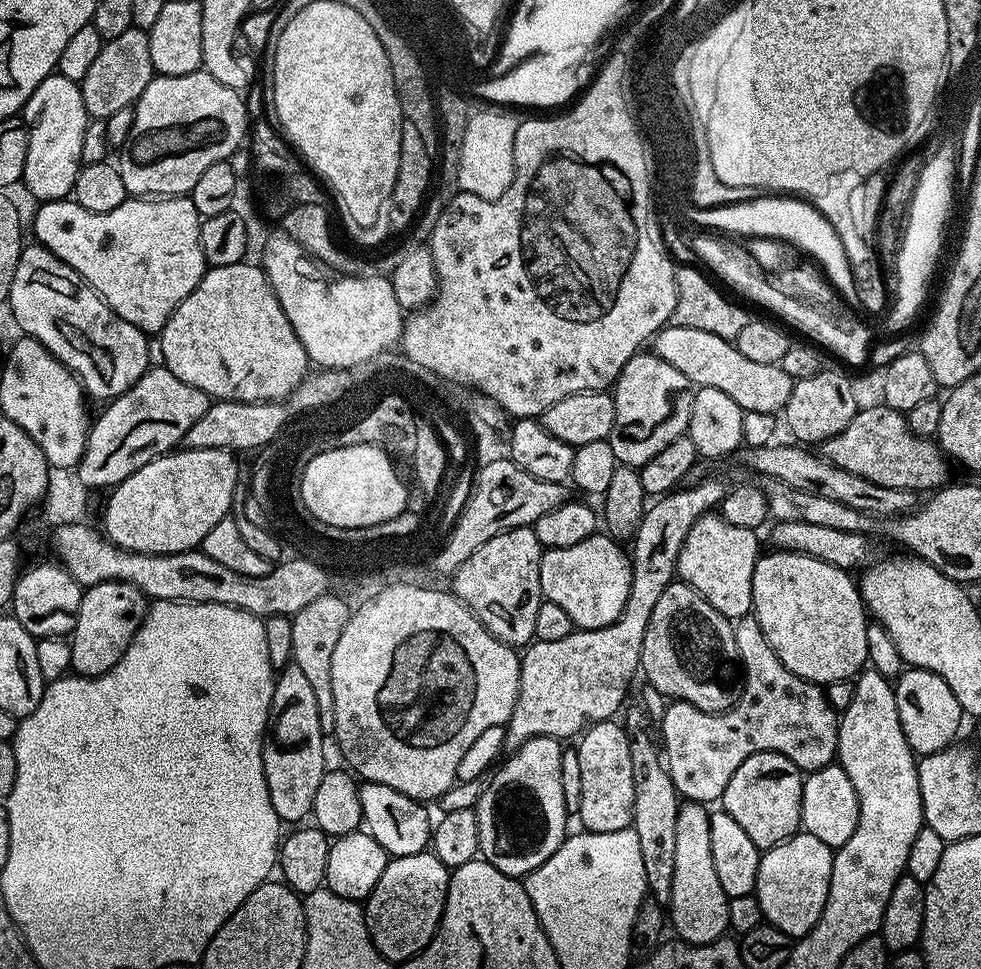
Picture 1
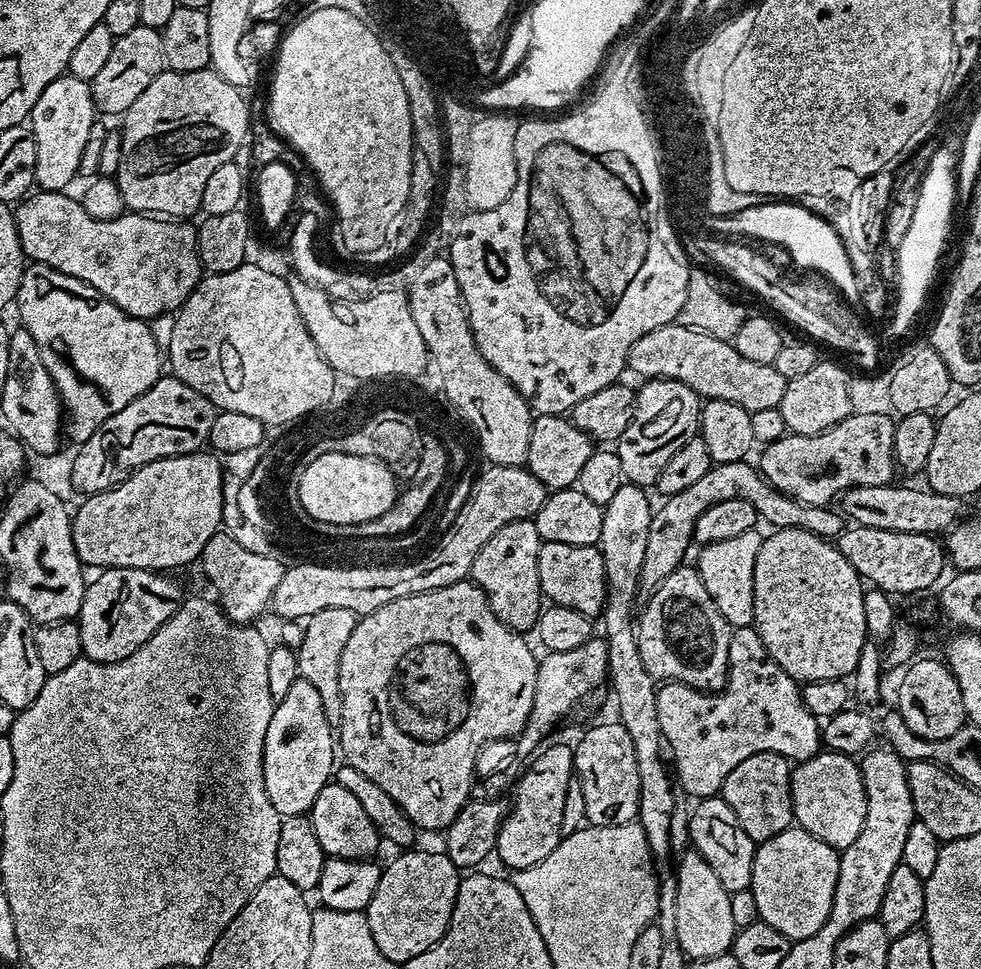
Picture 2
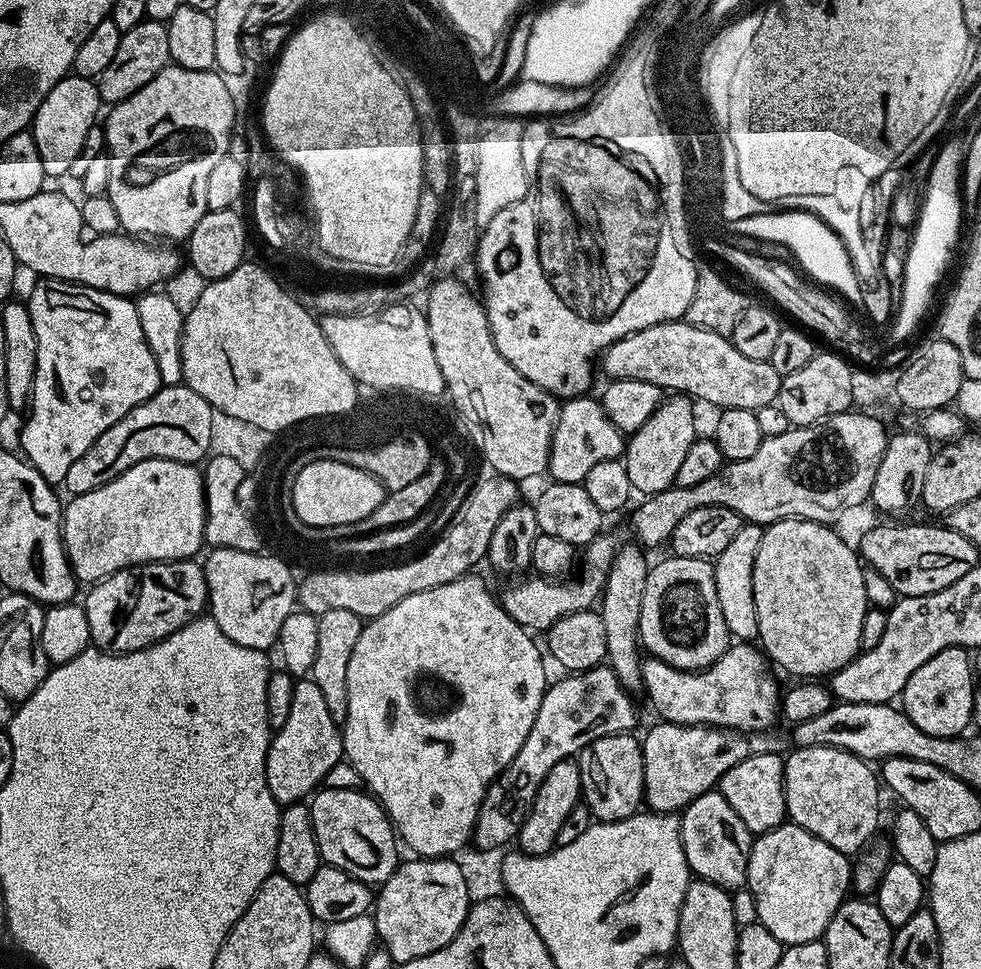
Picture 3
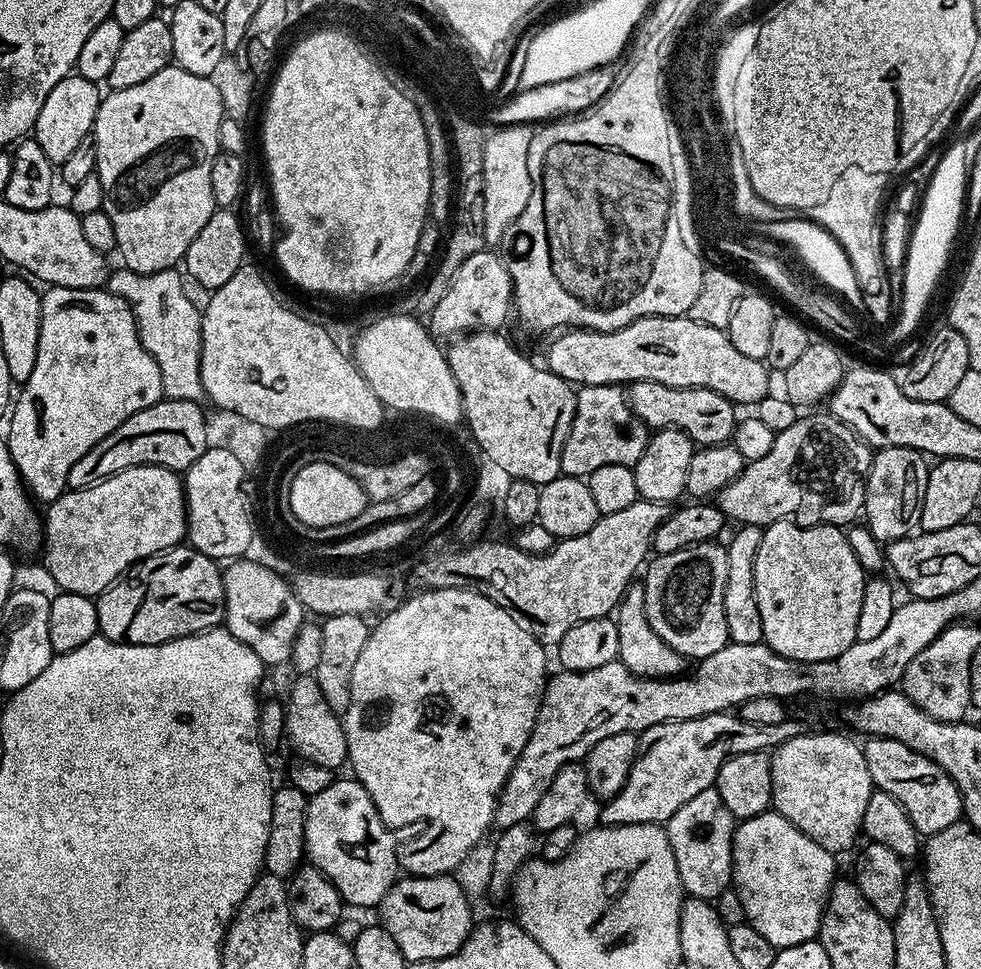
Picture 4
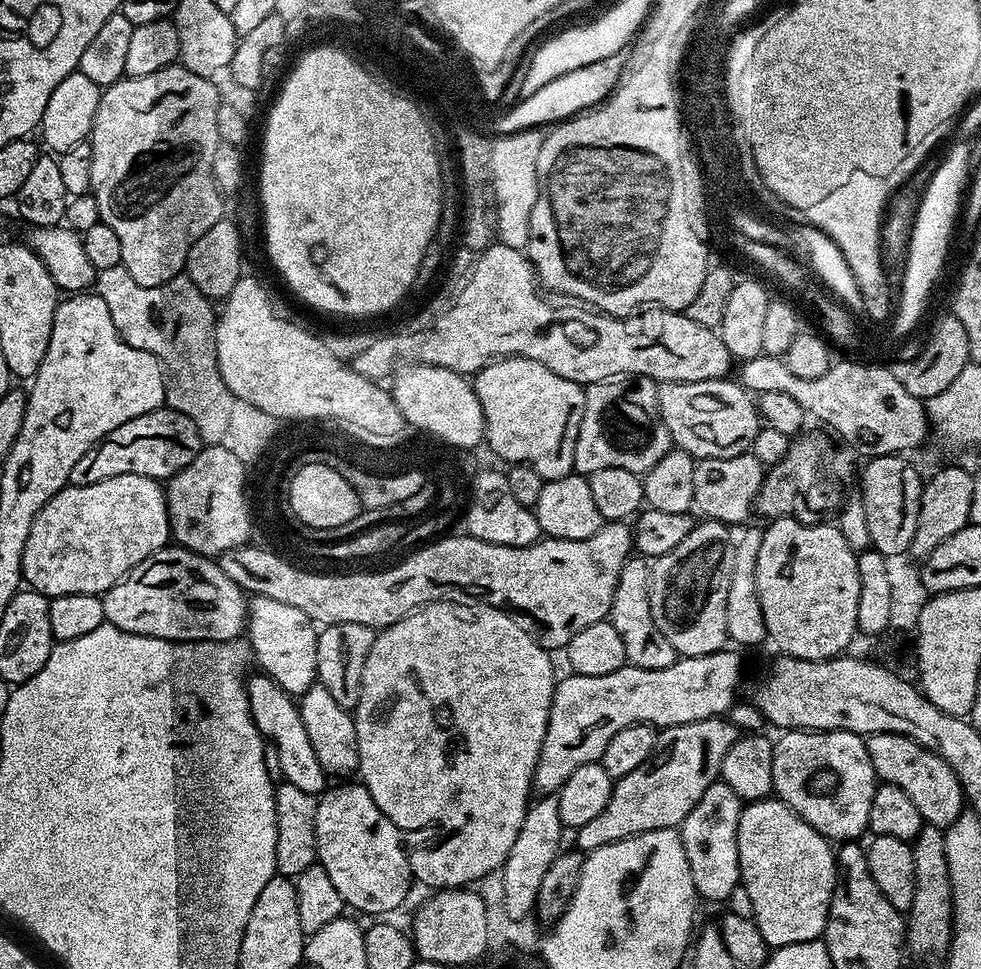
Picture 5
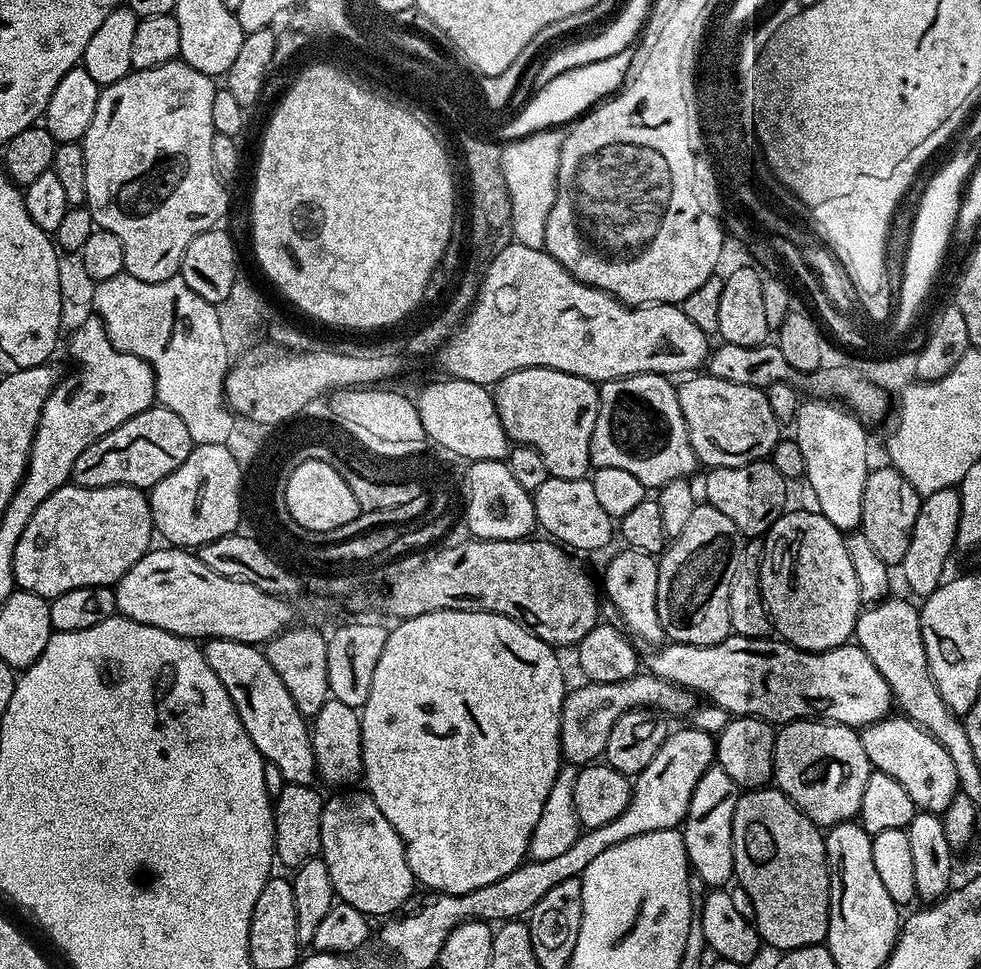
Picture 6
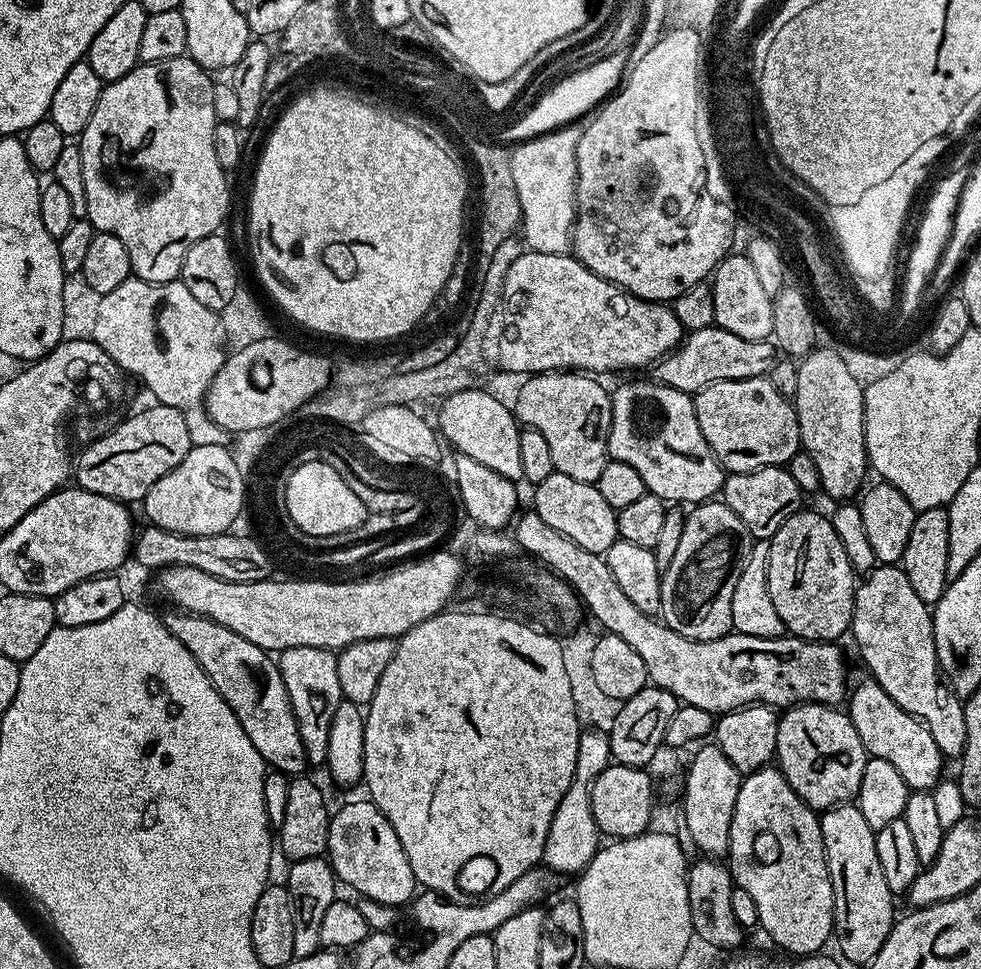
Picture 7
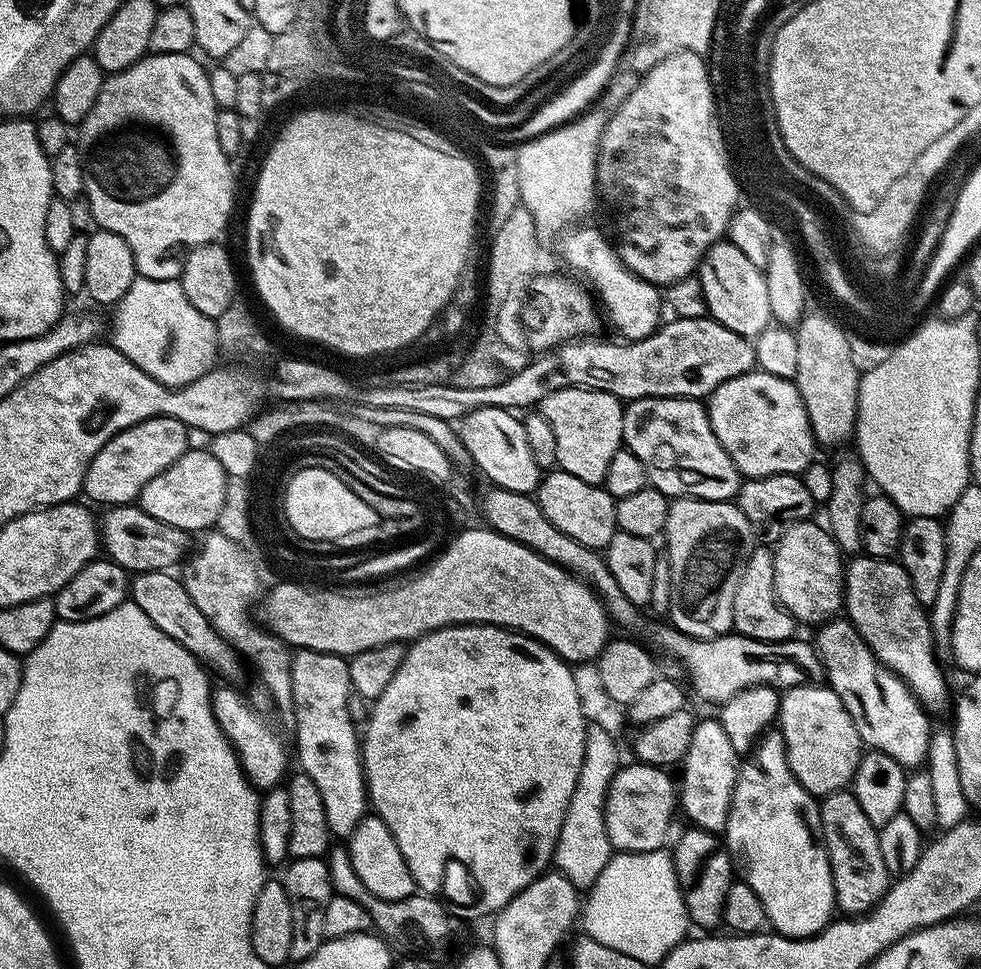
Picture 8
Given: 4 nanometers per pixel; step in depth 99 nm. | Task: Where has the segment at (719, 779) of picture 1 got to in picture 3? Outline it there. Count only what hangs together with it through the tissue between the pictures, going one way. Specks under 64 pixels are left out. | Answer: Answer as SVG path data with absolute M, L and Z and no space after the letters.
M732 642L710 667L703 670L685 670L655 658L645 659L640 666L640 679L643 691L648 691L661 721L685 725L719 725L721 728L732 728L748 734L753 730L767 729L771 725L768 723L771 722L772 715L777 715L782 688L776 685L771 671L773 669L768 657L755 643Z

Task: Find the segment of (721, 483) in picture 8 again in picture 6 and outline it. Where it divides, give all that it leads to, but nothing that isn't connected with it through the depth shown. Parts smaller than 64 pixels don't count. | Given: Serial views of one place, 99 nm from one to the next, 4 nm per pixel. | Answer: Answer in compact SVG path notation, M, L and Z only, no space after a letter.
M643 372L599 385L598 422L590 434L593 469L618 466L618 470L634 474L648 490L659 490L673 478L691 477L698 461L690 446L686 418L682 418L677 385L668 380L658 372Z

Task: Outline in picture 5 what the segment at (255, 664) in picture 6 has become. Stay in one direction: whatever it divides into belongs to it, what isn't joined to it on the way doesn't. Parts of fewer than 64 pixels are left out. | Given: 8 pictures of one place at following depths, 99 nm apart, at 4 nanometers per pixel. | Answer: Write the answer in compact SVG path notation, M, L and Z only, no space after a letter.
M249 675L246 680L248 708L252 711L253 722L256 723L255 731L260 731L259 735L278 750L278 762L282 762L282 774L287 784L298 786L298 790L319 797L326 788L326 773L322 762L318 762L318 754L314 754L314 746L310 746L310 738L306 738L306 726L302 726L297 701L272 677L255 675Z

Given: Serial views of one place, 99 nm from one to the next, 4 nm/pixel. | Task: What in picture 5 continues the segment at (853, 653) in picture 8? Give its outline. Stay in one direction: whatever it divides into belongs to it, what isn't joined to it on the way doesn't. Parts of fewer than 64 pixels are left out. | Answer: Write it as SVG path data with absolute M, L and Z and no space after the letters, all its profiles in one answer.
M878 734L867 737L868 753L877 777L881 781L898 786L918 806L925 825L943 829L955 822L965 811L964 788L954 770L940 755L922 750L910 738L895 736L894 734Z

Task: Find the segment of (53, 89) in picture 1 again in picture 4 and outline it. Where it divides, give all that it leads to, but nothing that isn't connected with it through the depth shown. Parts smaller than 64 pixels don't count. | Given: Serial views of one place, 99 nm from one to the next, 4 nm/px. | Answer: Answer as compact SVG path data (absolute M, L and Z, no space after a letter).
M78 75L67 76L46 94L46 102L42 102L42 110L38 110L38 118L34 129L34 139L38 146L50 158L53 166L58 166L74 154L78 142L89 139L96 127L96 115L98 106L102 99L102 92L99 92L97 81L87 80Z

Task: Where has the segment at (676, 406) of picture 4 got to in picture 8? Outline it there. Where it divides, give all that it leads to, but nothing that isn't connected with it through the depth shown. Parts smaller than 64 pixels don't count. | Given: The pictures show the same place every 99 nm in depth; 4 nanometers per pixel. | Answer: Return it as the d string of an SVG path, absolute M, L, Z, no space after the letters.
M753 370L722 382L718 390L707 396L706 407L714 438L722 442L722 450L730 454L741 477L800 476L814 462L815 456L812 455L818 451L818 443L811 430L802 394L793 381Z

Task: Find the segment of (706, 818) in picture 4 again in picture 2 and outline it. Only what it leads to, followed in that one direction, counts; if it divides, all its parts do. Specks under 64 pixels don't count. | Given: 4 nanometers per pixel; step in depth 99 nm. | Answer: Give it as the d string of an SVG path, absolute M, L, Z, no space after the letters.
M719 795L703 797L697 804L700 805L693 810L692 816L690 812L686 820L686 833L692 839L691 847L702 854L706 862L710 862L710 870L718 874L728 893L751 888L757 845L750 838L750 834L746 834L742 826L738 826L734 810L730 810L730 806Z

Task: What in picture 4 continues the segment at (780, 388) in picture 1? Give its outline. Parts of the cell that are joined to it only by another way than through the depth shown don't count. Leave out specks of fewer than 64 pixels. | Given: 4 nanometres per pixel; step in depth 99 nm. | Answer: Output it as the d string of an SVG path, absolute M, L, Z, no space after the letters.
M643 316L624 328L613 332L590 332L587 328L573 328L559 333L560 336L548 348L546 367L549 372L576 386L586 384L618 384L630 386L636 380L662 382L662 386L675 388L705 388L722 394L733 405L754 406L770 395L772 384L770 369L765 361L741 354L734 342L730 342L727 331L714 326L702 326L683 316Z

